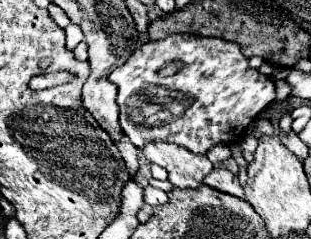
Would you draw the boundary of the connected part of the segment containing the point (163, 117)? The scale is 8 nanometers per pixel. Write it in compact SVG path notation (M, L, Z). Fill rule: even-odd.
M169 35L165 39L145 43L109 75L109 81L119 89L117 103L121 109L121 129L137 149L143 149L145 143L151 141L169 141L189 149L191 153L205 155L213 145L235 145L245 137L253 119L275 99L275 83L267 75L249 67L249 59L241 53L237 43L199 35ZM167 61L183 61L183 69L173 77L157 77L157 69Z

